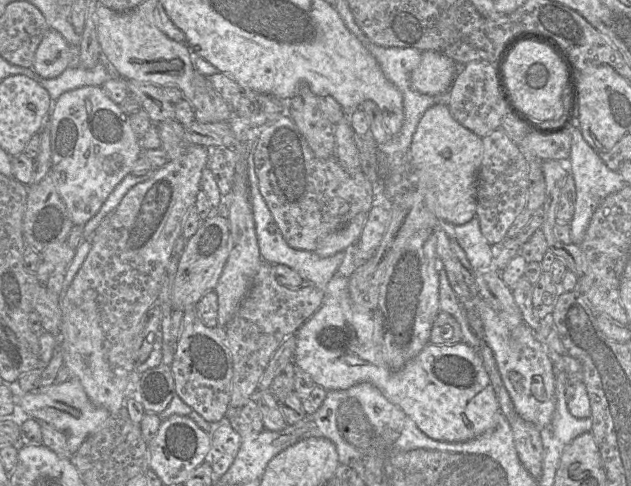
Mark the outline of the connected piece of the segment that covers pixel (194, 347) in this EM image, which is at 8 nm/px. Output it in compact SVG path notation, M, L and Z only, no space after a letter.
M195 306L183 311L182 331L176 341L171 370L175 393L186 405L210 423L220 423L226 418L233 377L226 333L223 327L205 326Z

